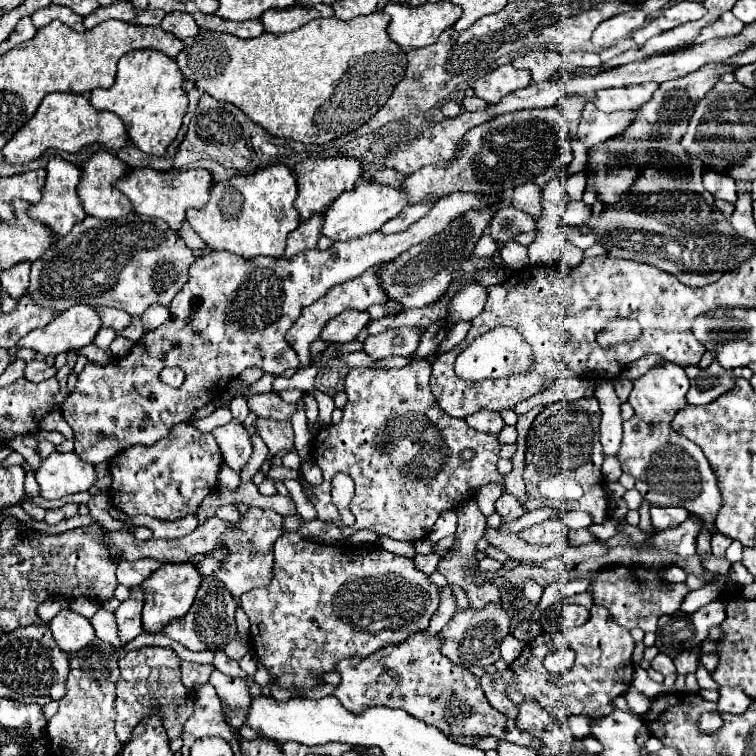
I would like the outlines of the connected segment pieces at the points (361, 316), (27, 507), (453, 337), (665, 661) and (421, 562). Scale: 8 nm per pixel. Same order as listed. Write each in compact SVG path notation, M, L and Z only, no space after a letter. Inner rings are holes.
M346 310L340 316L336 316L334 320L330 320L324 326L324 332L320 334L320 338L328 344L332 342L352 342L356 340L358 332L370 322L368 312L360 312L360 310Z
M24 502L24 504L22 504L22 510L24 510L32 520L36 520L36 522L42 522L42 520L44 520L44 514L46 514L44 508L40 508L40 506L32 504L32 502Z
M470 321L458 322L455 327L448 333L447 337L440 343L436 353L445 353L452 350L466 337L466 334L468 333L468 330L470 330L470 328Z
M658 654L658 656L652 660L652 668L654 668L656 672L660 672L662 676L668 676L668 674L674 674L674 672L676 672L672 658L666 656L666 654Z
M432 552L432 554L426 554L426 556L422 556L422 554L416 554L416 558L414 558L414 564L416 564L416 568L418 570L422 570L424 574L434 574L434 572L438 572L438 562L442 560L442 554L436 554L436 552Z

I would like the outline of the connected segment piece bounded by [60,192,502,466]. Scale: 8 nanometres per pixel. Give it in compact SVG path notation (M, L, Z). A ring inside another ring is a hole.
M468 192L468 194L452 194L444 196L444 200L436 202L432 210L420 218L416 224L412 224L406 232L400 234L382 234L372 232L368 236L352 238L346 242L334 242L328 250L308 250L300 252L292 258L266 258L256 256L252 260L246 260L242 256L236 256L232 252L208 252L204 256L198 256L196 262L190 266L190 278L184 284L184 288L176 294L172 304L168 306L170 318L156 330L146 332L124 358L112 358L106 366L98 366L88 362L78 376L74 392L66 398L62 404L62 416L74 430L74 444L76 454L90 462L90 464L102 464L116 456L116 450L126 450L134 444L152 446L156 440L164 438L174 424L188 422L194 414L194 410L202 408L204 404L212 402L216 396L220 396L228 384L240 376L246 368L260 368L266 374L282 376L288 368L298 368L296 354L288 344L284 344L284 332L292 328L294 320L300 316L302 308L314 304L328 288L342 284L346 280L352 280L366 272L372 266L384 264L388 260L394 260L402 252L410 250L412 246L420 244L422 240L428 240L442 232L454 218L464 216L470 210L482 210L494 204L500 204L502 196L486 196L480 192ZM238 292L246 292L246 326L240 322L230 320L232 318L232 302ZM166 366L176 366L186 372L186 382L182 388L166 388L164 382L160 382L160 372Z

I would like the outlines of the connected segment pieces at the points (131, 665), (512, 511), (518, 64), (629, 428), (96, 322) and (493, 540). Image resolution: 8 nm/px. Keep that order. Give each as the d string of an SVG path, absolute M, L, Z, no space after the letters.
M140 648L128 652L120 658L120 678L116 682L116 736L120 744L126 744L132 738L132 730L154 712L162 712L162 722L170 740L182 736L184 722L194 712L194 692L190 692L180 682L180 658L172 648Z
M504 492L494 506L496 506L496 512L502 516L502 524L512 522L512 520L516 520L516 518L520 518L524 514L524 508L516 500L516 496L512 496L508 492Z
M530 52L512 62L514 68L526 68L532 74L532 82L544 82L556 74L558 68L572 68L560 52Z
M668 362L650 368L644 376L634 380L634 388L628 398L630 406L634 408L634 416L622 424L624 436L618 460L622 472L636 480L636 490L650 504L682 506L702 520L712 522L716 518L716 510L720 510L722 504L716 476L700 448L670 428L672 416L676 416L676 412L686 406L684 396L688 388L690 380L684 368L676 368L676 364Z
M76 306L56 316L56 320L52 320L44 328L36 328L30 334L26 334L20 340L20 344L16 348L10 348L8 352L10 356L14 356L16 350L22 346L32 348L44 356L48 354L56 356L60 352L66 352L68 348L78 350L94 342L100 326L102 326L102 320L96 308Z
M486 528L484 540L490 546L508 554L508 558L522 560L522 562L538 562L538 564L548 558L562 556L568 550L566 542L556 542L552 546L534 546L534 544L528 544L526 540L522 540L518 534L510 534L510 532L506 534L502 530L492 530L492 528Z

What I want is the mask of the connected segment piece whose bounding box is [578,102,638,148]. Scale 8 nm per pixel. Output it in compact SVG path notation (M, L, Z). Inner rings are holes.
M588 102L582 112L580 124L578 124L580 142L586 148L590 148L590 146L596 146L610 138L622 136L626 132L626 128L636 120L636 114L638 114L636 110L604 114L592 102Z

